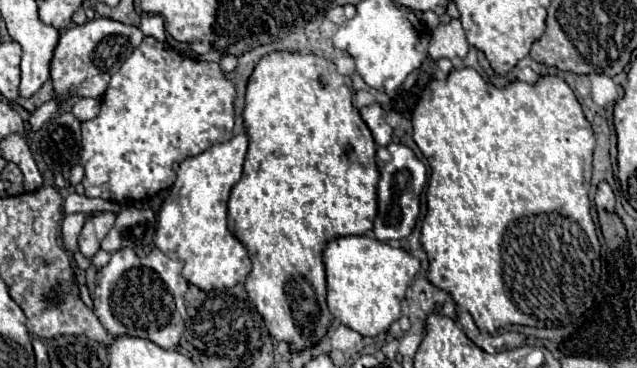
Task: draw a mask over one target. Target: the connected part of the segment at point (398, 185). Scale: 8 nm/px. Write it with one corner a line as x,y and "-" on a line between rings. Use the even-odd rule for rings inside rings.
390,143
386,147
380,147
376,153
376,165
380,171
378,215
374,219
372,233
378,241
402,239
402,237
410,235
410,231
414,229
416,219
420,215
420,195
422,195
424,183
426,183
426,167
414,155
414,151
402,143

